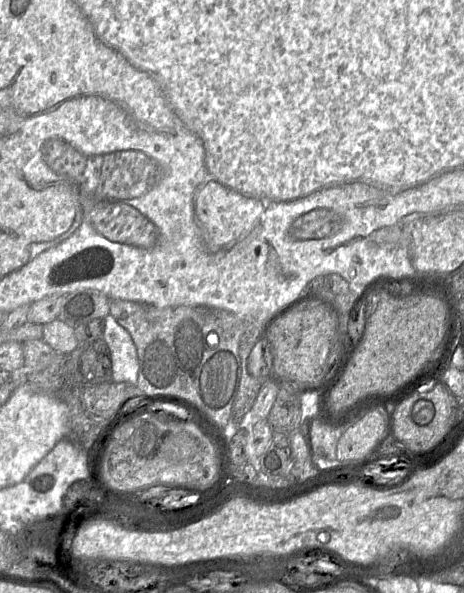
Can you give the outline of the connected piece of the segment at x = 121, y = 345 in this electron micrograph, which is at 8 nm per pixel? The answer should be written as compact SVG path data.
M111 315L105 317L103 321L103 340L111 353L112 381L137 385L139 361L131 335Z

